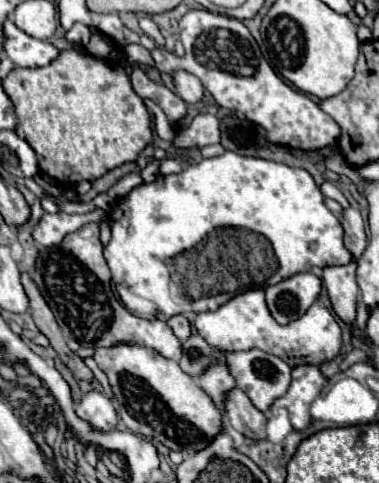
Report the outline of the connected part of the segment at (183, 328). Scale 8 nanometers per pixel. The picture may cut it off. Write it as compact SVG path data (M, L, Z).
M174 315L166 321L166 325L172 329L172 333L180 339L180 341L186 341L186 337L190 337L190 323L184 315Z

